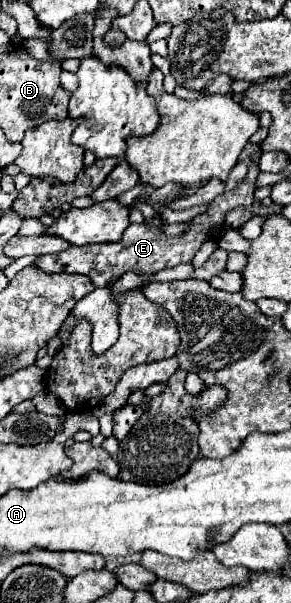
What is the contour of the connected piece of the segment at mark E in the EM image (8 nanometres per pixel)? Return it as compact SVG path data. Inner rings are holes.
M247 144L239 156L239 160L245 160L247 156L253 158L253 164L245 176L245 180L233 188L231 192L225 192L221 196L217 196L211 204L209 204L209 212L197 216L191 220L189 230L183 236L175 236L169 238L165 236L159 228L151 228L149 224L129 224L129 228L123 232L121 240L117 242L105 242L105 244L91 244L91 246L75 246L75 248L67 248L65 252L59 254L45 254L39 256L37 262L33 266L41 268L43 272L75 272L75 274L85 274L91 278L91 282L99 288L103 286L111 286L121 274L125 272L135 272L135 274L155 274L159 270L165 268L175 268L179 264L191 262L195 252L201 248L201 244L209 238L209 232L215 228L221 228L225 224L225 212L237 206L249 206L253 204L253 192L255 192L255 178L259 174L259 166L257 160L261 156L261 148L255 144Z

